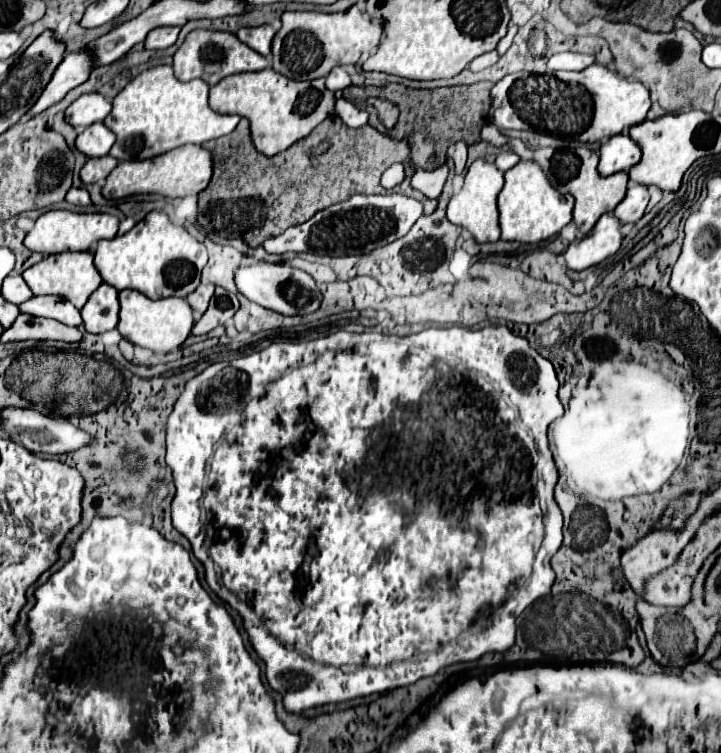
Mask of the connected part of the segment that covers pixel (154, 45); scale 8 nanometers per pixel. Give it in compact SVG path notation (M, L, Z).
M156 27L146 35L144 47L146 49L166 49L176 43L180 27Z

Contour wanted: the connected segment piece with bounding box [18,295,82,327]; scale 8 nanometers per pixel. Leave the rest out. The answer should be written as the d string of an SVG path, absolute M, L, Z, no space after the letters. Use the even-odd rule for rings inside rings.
M44 295L44 297L32 297L24 303L18 305L20 313L28 313L34 317L48 317L48 319L56 319L64 325L72 325L72 327L80 327L82 325L82 317L80 311L68 303L62 297L56 295Z

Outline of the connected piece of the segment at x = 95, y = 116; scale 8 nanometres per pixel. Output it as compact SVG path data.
M86 93L86 95L80 95L80 99L76 99L68 107L68 111L64 111L64 115L66 115L66 121L72 123L72 127L80 133L88 125L96 121L104 121L110 109L112 109L110 101L106 101L100 93Z

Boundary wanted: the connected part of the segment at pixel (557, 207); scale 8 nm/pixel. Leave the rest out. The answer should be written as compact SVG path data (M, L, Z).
M520 161L516 167L504 173L504 187L498 195L498 211L500 211L500 229L502 241L520 241L520 243L538 243L560 233L564 225L572 221L574 199L570 195L560 195L540 165L534 161Z

